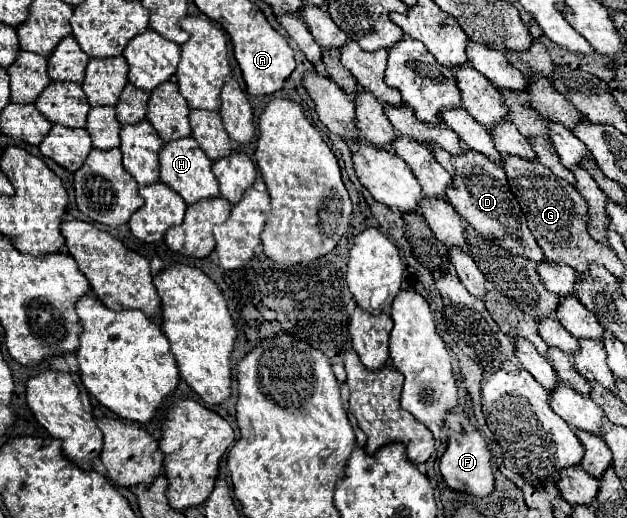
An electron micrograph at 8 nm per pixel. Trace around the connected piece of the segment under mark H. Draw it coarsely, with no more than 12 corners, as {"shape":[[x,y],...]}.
{"shape":[[193,136],[159,152],[161,182],[191,206],[219,196]]}

